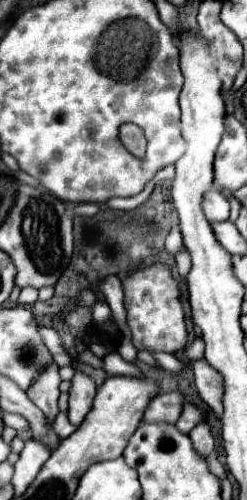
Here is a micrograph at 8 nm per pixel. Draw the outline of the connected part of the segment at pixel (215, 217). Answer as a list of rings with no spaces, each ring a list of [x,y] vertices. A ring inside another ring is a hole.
[[[212,188],[202,200],[202,210],[204,210],[204,216],[208,222],[222,222],[222,220],[228,220],[230,204],[220,190]]]

